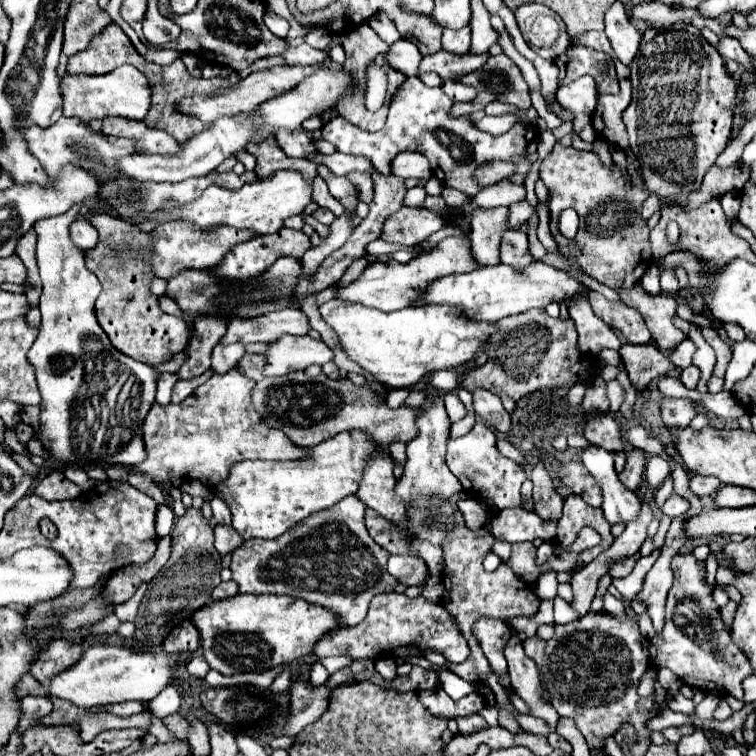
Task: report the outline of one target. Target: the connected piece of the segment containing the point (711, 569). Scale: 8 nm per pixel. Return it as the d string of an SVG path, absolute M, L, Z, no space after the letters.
M711 553L705 563L707 563L707 585L709 585L711 589L715 589L715 587L717 587L717 583L715 583L715 571L717 571L717 567L719 567L717 557Z

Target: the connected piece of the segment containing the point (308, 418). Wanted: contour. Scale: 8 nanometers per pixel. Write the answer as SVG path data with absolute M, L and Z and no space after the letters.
M245 355L237 363L241 373L255 381L255 389L251 393L253 407L257 409L257 413L261 413L265 425L269 425L271 429L281 429L293 441L293 445L301 449L315 447L321 441L331 439L343 431L363 431L379 447L387 447L395 441L407 443L411 437L417 435L415 409L389 409L385 405L385 399L375 395L369 385L359 387L353 385L349 379L333 381L327 375L309 377L305 375L305 371L287 373L285 377L265 377L263 365L265 357L261 355Z

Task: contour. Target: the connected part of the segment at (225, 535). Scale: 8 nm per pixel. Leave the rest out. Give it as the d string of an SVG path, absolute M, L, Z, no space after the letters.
M223 525L215 527L215 549L221 555L235 551L239 545L243 545L243 539L233 527L223 527Z

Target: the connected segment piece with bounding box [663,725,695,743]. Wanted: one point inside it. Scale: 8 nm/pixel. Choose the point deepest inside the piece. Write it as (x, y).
(674, 734)

